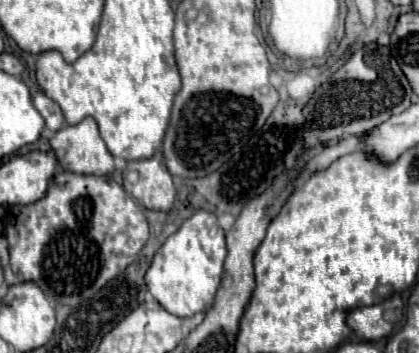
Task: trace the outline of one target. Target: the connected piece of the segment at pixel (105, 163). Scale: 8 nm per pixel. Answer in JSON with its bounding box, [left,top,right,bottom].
[50,118,114,176]

